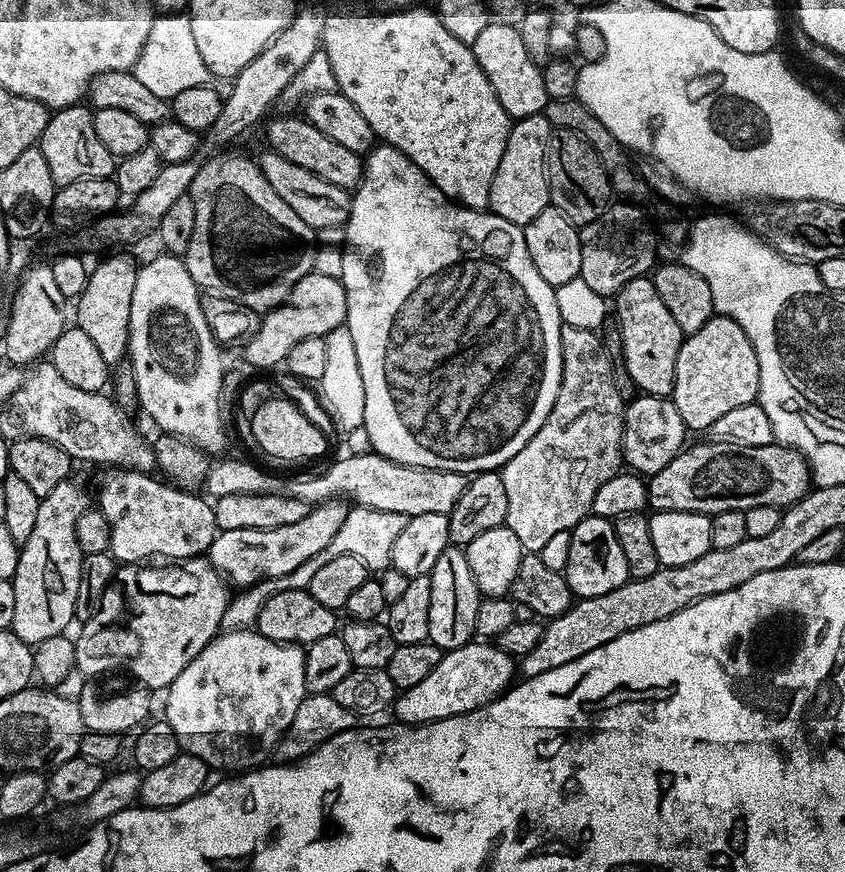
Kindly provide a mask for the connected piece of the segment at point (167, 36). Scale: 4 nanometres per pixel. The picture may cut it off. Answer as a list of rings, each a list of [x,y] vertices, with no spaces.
[[[165,13],[153,19],[150,35],[132,71],[150,93],[171,100],[187,87],[211,83],[212,75],[195,45],[194,30],[187,13]]]

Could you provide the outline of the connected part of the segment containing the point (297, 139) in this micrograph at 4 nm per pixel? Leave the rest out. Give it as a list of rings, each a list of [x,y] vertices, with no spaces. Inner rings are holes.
[[[280,116],[277,120],[269,119],[268,144],[271,151],[277,152],[286,162],[294,162],[294,166],[302,166],[302,170],[310,170],[310,174],[318,174],[318,178],[326,178],[334,186],[345,190],[355,190],[364,177],[364,160],[361,153],[346,150],[334,138],[326,138],[322,130],[317,130],[313,124],[303,118],[295,120],[292,116]]]

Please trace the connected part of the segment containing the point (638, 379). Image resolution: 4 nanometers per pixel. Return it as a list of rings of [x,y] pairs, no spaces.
[[[639,276],[634,278],[634,282],[626,282],[626,286],[622,286],[622,290],[616,293],[614,324],[620,329],[622,338],[622,350],[624,351],[622,367],[630,374],[632,383],[641,393],[650,396],[671,397],[674,386],[674,366],[678,366],[678,350],[682,346],[686,334],[678,326],[678,322],[674,322],[674,314],[670,314],[670,310],[666,310],[666,302],[662,302],[662,298],[658,298],[658,290],[652,279],[648,276]]]

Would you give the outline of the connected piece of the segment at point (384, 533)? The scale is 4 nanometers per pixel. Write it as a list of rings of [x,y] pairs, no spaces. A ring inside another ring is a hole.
[[[359,506],[349,507],[342,526],[338,526],[338,534],[334,534],[334,538],[330,538],[326,550],[318,550],[318,554],[314,554],[314,558],[306,558],[306,562],[302,562],[302,566],[298,566],[298,570],[290,570],[290,574],[282,574],[278,578],[269,580],[259,580],[251,588],[237,591],[228,601],[226,614],[222,614],[221,629],[226,632],[243,632],[251,629],[258,618],[258,610],[262,610],[263,604],[269,598],[274,598],[274,594],[282,594],[282,590],[307,588],[310,578],[314,578],[315,572],[325,562],[330,562],[333,558],[342,558],[342,554],[350,554],[354,558],[358,558],[370,570],[387,569],[392,563],[394,538],[398,538],[398,534],[402,534],[402,526],[406,526],[407,521],[408,517],[402,514],[390,514],[382,510],[370,510]]]

